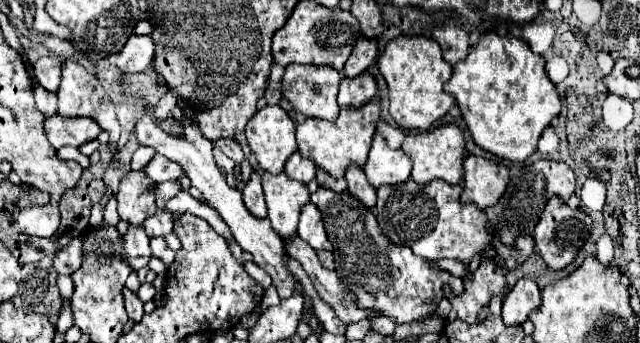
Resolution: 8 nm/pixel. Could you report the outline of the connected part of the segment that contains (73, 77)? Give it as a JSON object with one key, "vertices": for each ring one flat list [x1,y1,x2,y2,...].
{"vertices":[[67,58,67,62,63,64,63,78,61,78,61,86,57,92,57,114,63,118,77,118,77,116,93,118,101,126,101,130,109,132,111,148,117,148,121,126,117,122,113,102,107,90,101,86,101,82,95,76,91,76,81,64,77,64,73,58]]}

